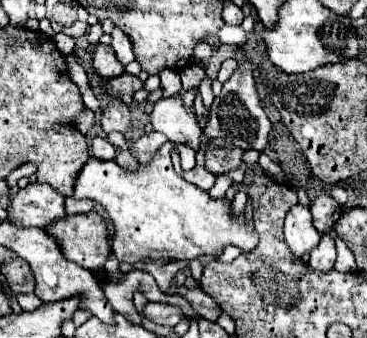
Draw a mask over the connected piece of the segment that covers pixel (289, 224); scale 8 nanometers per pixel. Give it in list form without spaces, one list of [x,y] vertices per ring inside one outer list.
[[[298,203],[289,210],[284,221],[284,237],[296,257],[302,257],[318,245],[320,233],[313,225],[309,207]]]

